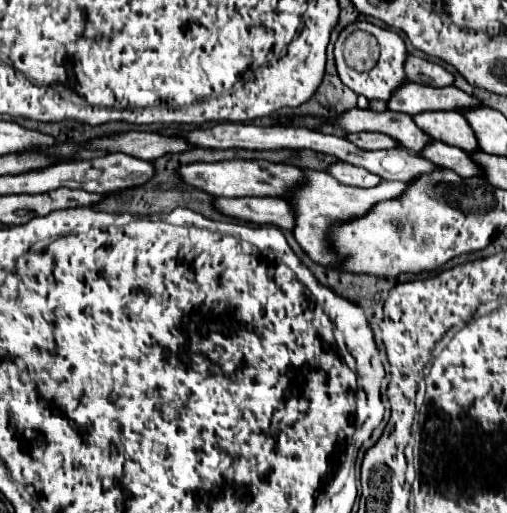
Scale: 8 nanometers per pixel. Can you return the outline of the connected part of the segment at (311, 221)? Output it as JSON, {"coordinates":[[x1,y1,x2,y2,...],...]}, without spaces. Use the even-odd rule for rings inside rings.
{"coordinates":[[301,169,301,171,307,175,305,177,307,183,303,181,295,189,295,195,287,193,283,199,293,207,293,213,295,213,293,237,315,263,325,267,329,267,329,261,331,261,331,251,327,251,327,243,325,243,325,231,335,219,355,219,359,215,365,215,375,203,383,199,393,199,405,189,405,183,399,183,399,181,381,181,377,187,369,187,369,189,347,187,339,183,337,179,333,179,329,173,315,171,315,169]]}

